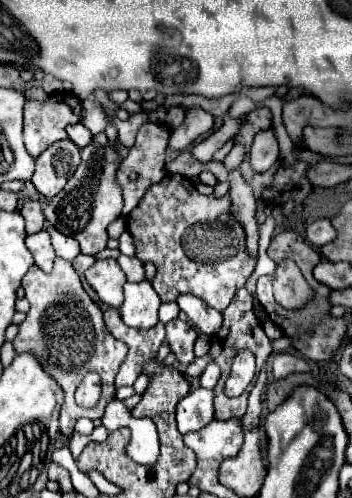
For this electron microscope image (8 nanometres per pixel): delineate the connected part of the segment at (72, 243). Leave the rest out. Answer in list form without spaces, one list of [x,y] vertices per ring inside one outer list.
[[[50,228],[48,232],[50,232],[50,236],[52,236],[52,246],[54,246],[54,250],[56,250],[56,254],[58,254],[60,258],[72,262],[72,260],[80,254],[80,246],[76,244],[76,240],[60,234],[60,232],[54,230],[54,228]]]

